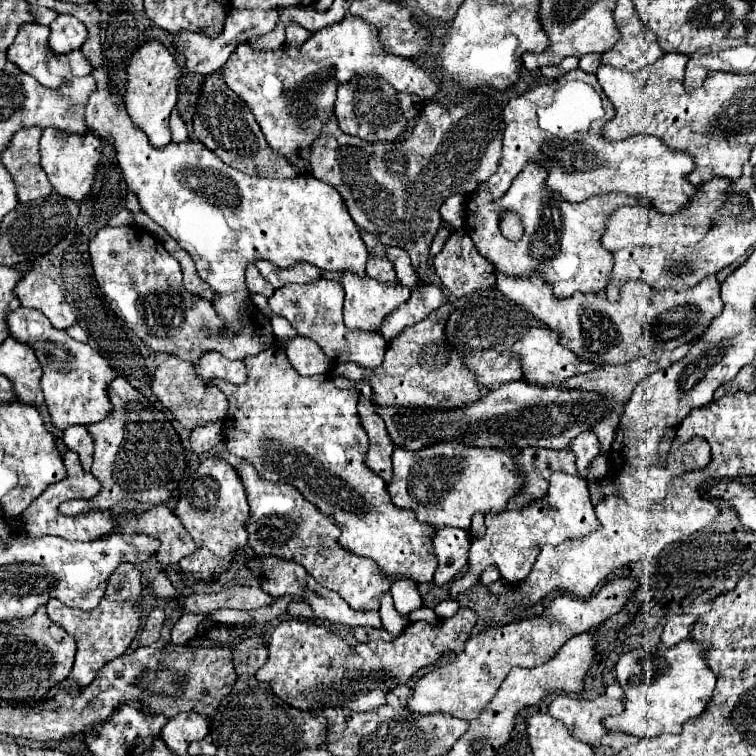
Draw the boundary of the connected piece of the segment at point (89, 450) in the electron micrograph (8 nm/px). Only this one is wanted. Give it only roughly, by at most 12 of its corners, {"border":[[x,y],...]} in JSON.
{"border":[[68,427],[64,443],[90,471],[94,439],[86,427]]}

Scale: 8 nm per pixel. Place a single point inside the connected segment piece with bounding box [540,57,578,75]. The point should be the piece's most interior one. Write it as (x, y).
(569, 63)

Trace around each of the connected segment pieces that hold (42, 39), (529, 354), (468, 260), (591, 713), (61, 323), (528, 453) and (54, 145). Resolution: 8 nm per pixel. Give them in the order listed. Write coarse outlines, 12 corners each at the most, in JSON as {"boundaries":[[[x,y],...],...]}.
{"boundaries":[[[24,25],[8,59],[44,87],[88,75],[84,53],[54,55],[50,29]],[[532,327],[512,349],[524,379],[558,387],[600,369],[578,359],[548,327]],[[454,231],[434,271],[454,297],[494,287],[494,267]],[[558,695],[550,715],[572,737],[600,747],[610,731],[604,717],[624,711],[624,703],[598,695],[582,699]],[[26,273],[16,285],[24,307],[68,329],[76,315],[46,275]],[[526,447],[516,455],[526,481],[542,481],[548,493],[550,475],[578,475],[570,451]],[[48,127],[40,155],[58,195],[90,195],[102,143]]]}

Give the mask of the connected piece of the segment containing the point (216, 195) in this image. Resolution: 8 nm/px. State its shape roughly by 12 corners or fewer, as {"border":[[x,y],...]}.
{"border":[[106,71],[86,125],[190,253],[226,329],[244,271],[366,275],[340,193],[250,177],[200,141],[152,147]]}

